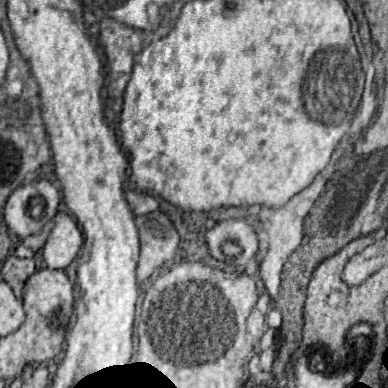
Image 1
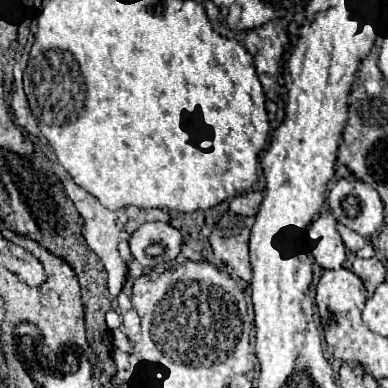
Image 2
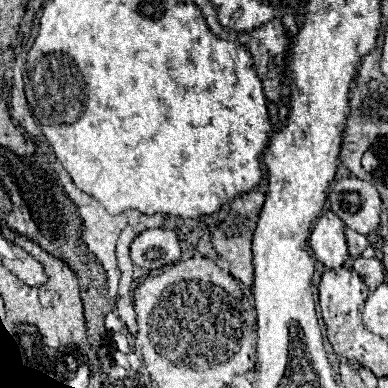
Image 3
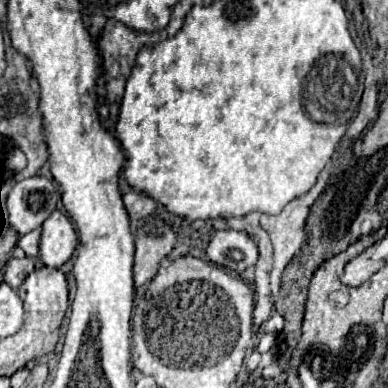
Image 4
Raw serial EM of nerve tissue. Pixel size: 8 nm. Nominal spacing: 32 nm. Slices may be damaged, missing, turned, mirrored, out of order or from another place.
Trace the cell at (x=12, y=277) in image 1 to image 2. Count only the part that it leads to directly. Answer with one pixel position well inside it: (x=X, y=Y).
(x=373, y=272)

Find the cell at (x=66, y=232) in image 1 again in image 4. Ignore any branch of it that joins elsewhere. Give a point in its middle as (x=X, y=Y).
(x=56, y=241)

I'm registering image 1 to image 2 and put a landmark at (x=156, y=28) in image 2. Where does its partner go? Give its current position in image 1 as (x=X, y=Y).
(x=231, y=28)

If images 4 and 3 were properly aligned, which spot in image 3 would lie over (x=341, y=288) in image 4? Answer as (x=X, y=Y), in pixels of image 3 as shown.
(x=46, y=288)

